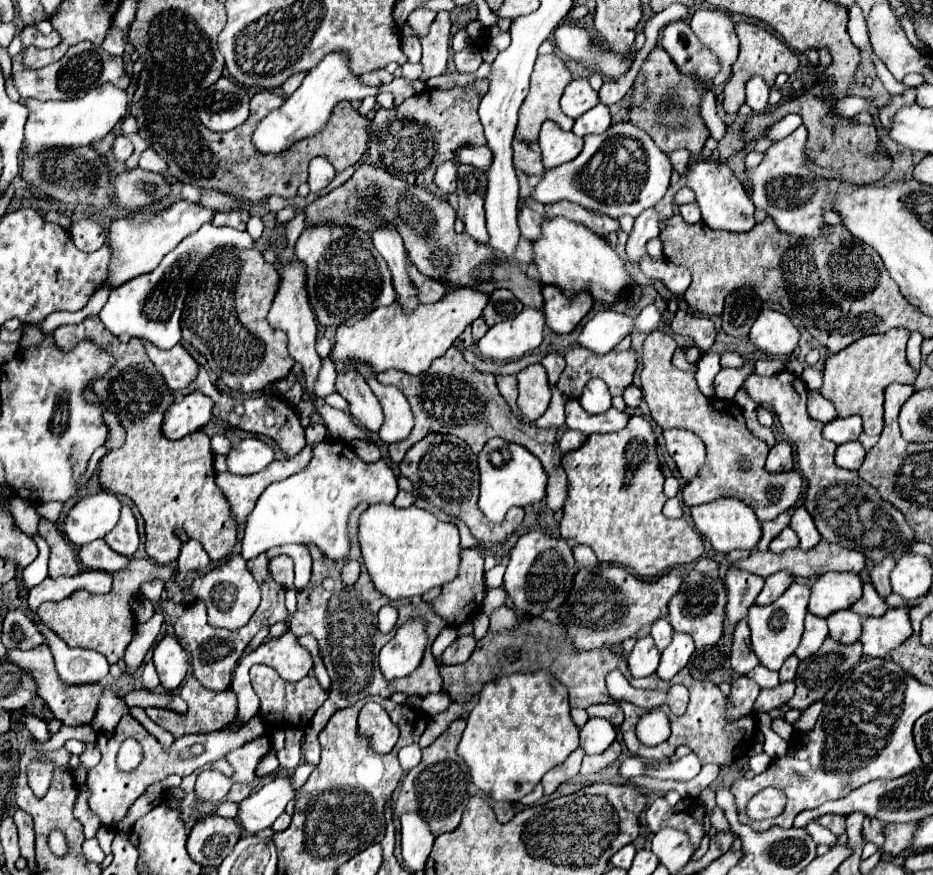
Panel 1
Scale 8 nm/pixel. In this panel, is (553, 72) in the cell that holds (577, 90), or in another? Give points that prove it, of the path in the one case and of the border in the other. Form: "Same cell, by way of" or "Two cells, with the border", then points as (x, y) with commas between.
Two cells, with the border (573, 80), (565, 88), (560, 105), (562, 111), (568, 117), (575, 120)

